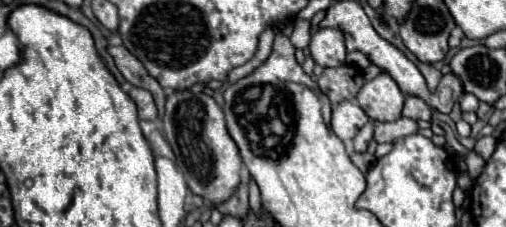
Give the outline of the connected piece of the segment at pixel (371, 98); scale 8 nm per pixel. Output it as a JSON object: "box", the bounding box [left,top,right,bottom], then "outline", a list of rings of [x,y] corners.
{"box":[357,72,405,122],"outline":[[[383,72],[363,84],[357,94],[357,102],[371,120],[393,122],[401,118],[405,94],[397,86],[397,82]]]}

